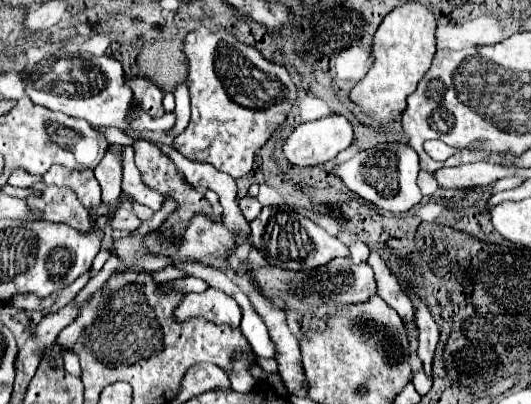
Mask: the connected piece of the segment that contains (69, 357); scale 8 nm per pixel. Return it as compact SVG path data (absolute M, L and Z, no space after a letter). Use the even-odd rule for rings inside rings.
M63 349L63 367L67 373L81 377L81 367L79 367L79 357L71 349Z

